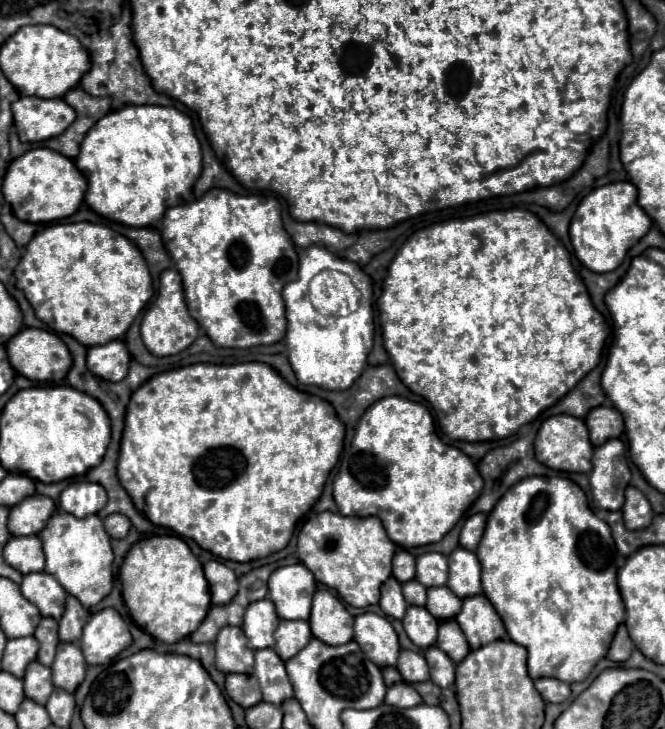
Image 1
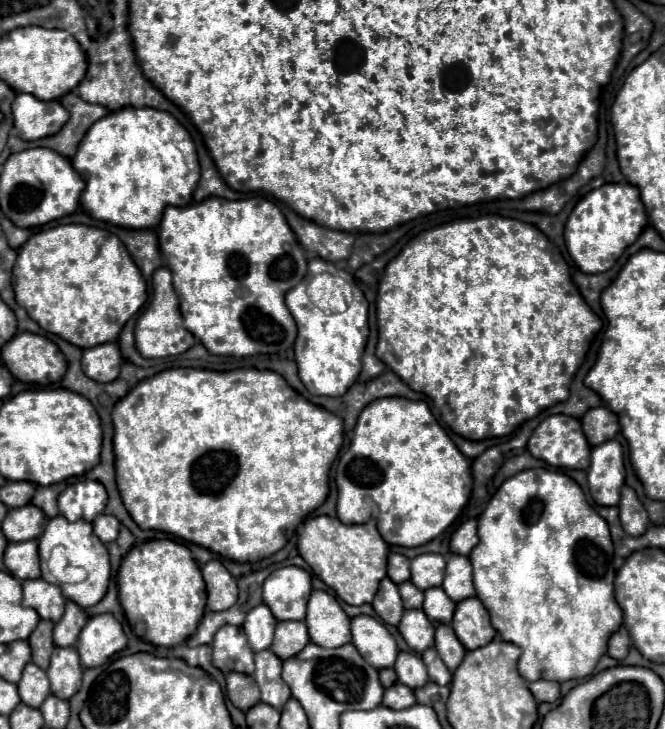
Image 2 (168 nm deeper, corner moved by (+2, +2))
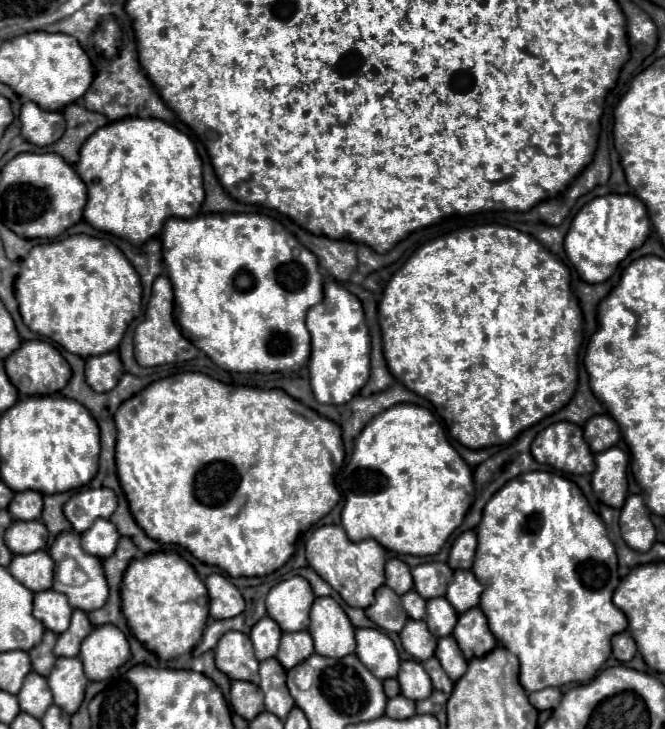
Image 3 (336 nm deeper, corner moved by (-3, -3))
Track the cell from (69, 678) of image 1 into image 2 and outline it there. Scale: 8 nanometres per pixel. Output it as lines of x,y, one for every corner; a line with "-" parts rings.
56,647
48,667
52,693
58,695
60,699
70,699
80,689
82,671
84,667
74,647

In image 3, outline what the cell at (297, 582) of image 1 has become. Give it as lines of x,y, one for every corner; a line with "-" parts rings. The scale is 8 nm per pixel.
303,576
279,582
267,594
267,616
281,624
283,632
299,632
309,626
309,608
315,594

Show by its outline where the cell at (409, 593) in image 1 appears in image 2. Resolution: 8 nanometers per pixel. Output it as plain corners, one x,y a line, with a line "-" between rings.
406,581
406,583
398,585
398,589
400,589
400,597
402,597
406,609
420,609
422,607
424,593
412,581

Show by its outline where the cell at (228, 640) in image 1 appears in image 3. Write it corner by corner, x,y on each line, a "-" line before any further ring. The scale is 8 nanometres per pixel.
227,632
225,636
221,636
219,644
215,646
215,662
217,662
217,668
227,674
231,680
247,680
247,682
253,682
253,684
259,684
259,662
253,654
253,644
249,640
247,634
243,632

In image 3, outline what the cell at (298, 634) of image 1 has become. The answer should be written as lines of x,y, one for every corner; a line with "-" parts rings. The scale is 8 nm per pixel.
293,632
293,634
283,634
277,660
285,670
291,670
293,666
307,660
311,654
313,654
313,640
309,632

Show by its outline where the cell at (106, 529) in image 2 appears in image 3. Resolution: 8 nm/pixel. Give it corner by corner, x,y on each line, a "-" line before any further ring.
95,520
95,524
79,534
81,538
81,548
91,554
97,556
99,560
105,560
109,556
113,556
117,540
119,540
119,532
115,528
115,524
111,520

